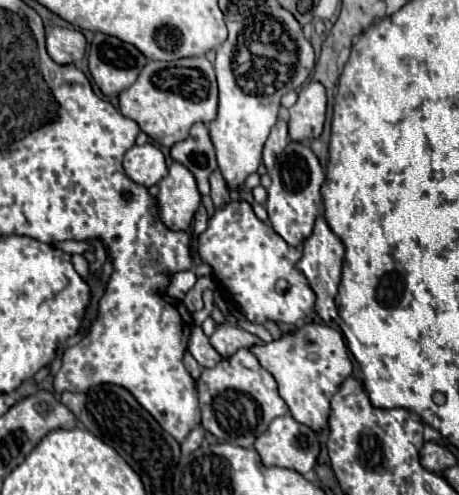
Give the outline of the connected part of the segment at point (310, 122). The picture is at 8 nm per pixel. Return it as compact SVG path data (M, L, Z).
M308 82L300 94L298 102L290 108L288 134L294 142L312 142L320 138L326 122L326 92L318 82Z

